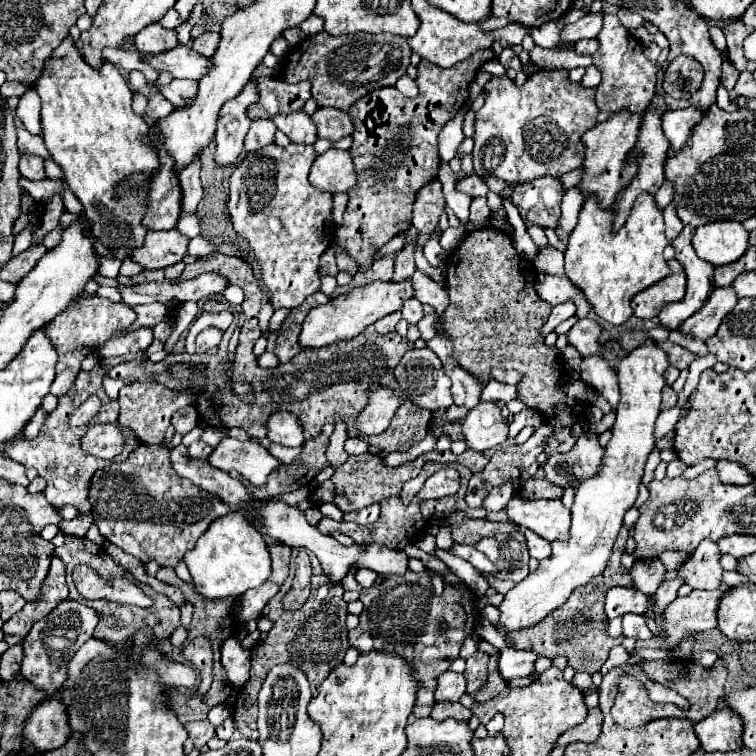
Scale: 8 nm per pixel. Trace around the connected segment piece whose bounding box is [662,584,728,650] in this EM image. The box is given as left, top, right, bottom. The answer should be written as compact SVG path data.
M726 584L712 592L692 590L688 596L670 602L662 614L664 626L662 648L670 650L672 644L678 644L688 634L712 630L716 626L718 596L722 596L722 592L726 590L728 590Z

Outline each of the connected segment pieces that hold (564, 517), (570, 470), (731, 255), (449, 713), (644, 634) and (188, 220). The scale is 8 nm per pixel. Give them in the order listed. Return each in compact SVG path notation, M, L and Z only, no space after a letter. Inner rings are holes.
M514 496L506 504L508 520L536 532L538 536L552 540L566 540L570 528L570 510L560 500L524 500Z
M584 432L570 452L550 456L544 464L546 480L558 488L578 488L582 480L596 476L604 450L598 444L598 436Z
M710 222L696 228L692 246L702 260L714 266L724 266L732 264L746 252L748 232L740 222Z
M436 702L432 706L430 716L434 720L446 720L446 718L456 718L456 720L470 720L472 712L464 708L460 702Z
M640 614L622 616L622 628L624 628L624 636L636 638L636 640L650 640L652 638L652 632L646 624L646 618Z
M180 216L176 230L186 236L186 238L194 238L200 234L200 226L198 226L198 216Z

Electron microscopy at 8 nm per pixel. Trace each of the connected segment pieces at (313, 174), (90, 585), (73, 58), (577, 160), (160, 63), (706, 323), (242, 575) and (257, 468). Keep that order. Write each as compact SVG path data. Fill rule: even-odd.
M334 150L316 156L310 168L310 184L322 192L348 192L356 184L350 154L346 150Z
M88 566L74 568L74 584L86 600L114 600L118 604L132 604L132 606L142 606L142 608L152 604L152 598L146 596L140 590L140 586L124 578L104 580Z
M66 36L62 44L52 52L52 56L46 60L44 72L36 82L36 92L42 98L42 112L40 112L40 122L42 122L42 138L52 154L52 158L58 162L58 166L64 172L64 180L68 188L76 194L76 198L84 206L84 214L92 222L92 232L98 236L98 240L108 246L116 258L124 260L130 254L130 248L136 248L142 244L146 228L142 228L140 220L146 210L146 186L140 186L136 192L124 198L114 198L114 190L120 178L132 174L132 172L148 172L154 174L158 170L158 154L154 148L146 148L142 144L142 134L146 134L146 120L136 116L132 112L132 92L122 78L120 70L110 64L108 60L102 62L100 68L92 68L80 50L76 48L72 36Z
M538 70L528 76L524 86L514 86L508 76L492 76L486 88L486 102L476 112L474 122L474 174L480 178L500 178L504 182L532 182L538 176L562 176L584 162L582 132L596 126L598 106L594 102L594 90L584 88L568 80L566 70Z
M178 46L174 50L158 54L142 54L142 60L158 74L168 72L174 78L192 78L192 80L202 78L210 66L210 58L198 56L188 46Z
M714 288L704 306L680 324L680 332L688 338L708 340L716 334L724 316L736 306L736 292L732 288Z
M234 512L218 518L200 536L194 550L186 552L184 562L192 574L196 590L210 600L242 596L246 590L264 584L270 576L270 554L264 538Z
M224 438L210 454L208 462L224 472L236 470L242 478L246 478L254 486L266 484L268 474L280 466L280 460L274 458L258 442L254 440L240 442L236 438Z

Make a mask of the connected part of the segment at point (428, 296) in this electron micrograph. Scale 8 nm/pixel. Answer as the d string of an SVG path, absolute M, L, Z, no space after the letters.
M422 272L412 274L412 284L414 284L414 296L422 304L432 304L438 314L446 308L448 298L446 298L446 286L444 284L438 284L438 282L430 280L428 276L422 276Z

